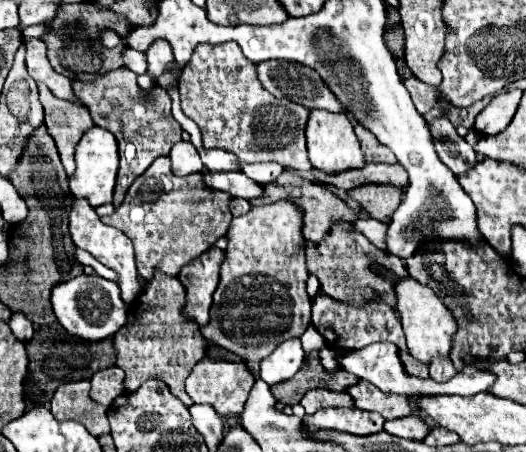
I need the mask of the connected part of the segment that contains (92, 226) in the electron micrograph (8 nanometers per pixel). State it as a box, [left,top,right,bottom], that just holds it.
[70,200,140,304]

